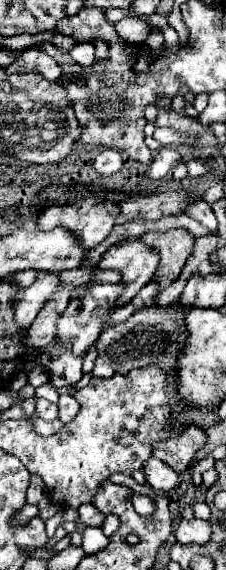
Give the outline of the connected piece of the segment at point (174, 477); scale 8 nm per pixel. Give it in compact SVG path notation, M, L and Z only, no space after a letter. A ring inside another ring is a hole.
M159 458L147 460L147 464L143 464L143 468L145 468L147 484L155 490L169 492L179 484L179 474L173 468L169 468L165 462L161 462Z

